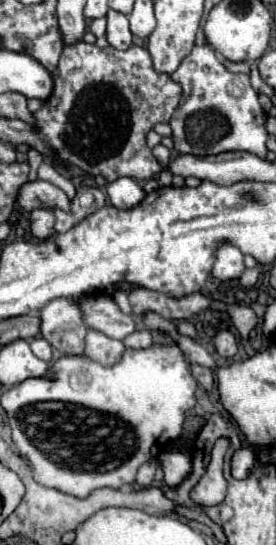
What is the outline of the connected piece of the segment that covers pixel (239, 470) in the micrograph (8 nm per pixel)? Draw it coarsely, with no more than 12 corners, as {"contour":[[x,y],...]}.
{"contour":[[242,447],[232,457],[232,475],[248,477],[254,461],[252,447]]}

